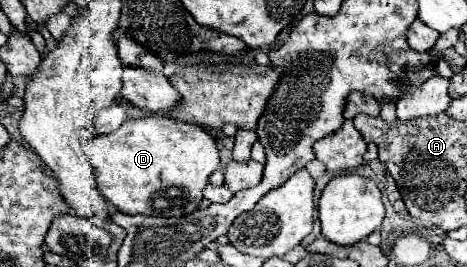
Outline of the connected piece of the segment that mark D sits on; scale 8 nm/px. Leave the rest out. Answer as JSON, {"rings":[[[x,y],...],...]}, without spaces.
{"rings":[[[145,117],[125,121],[117,131],[97,135],[91,139],[91,161],[95,167],[101,195],[119,211],[129,215],[165,215],[181,217],[195,211],[203,199],[203,187],[209,175],[219,167],[219,149],[215,137],[211,137],[199,125],[173,121],[167,117]]]}

